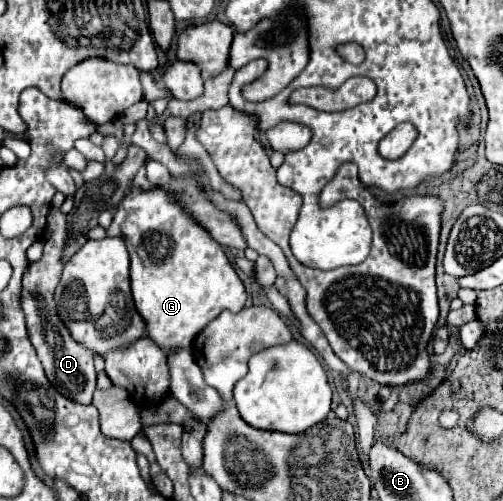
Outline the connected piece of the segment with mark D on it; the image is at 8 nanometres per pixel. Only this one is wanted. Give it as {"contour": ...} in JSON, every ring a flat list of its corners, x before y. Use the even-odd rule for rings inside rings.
{"contour":[[51,207,49,215,47,215,47,227,51,229,51,237,45,241,45,248,39,261,29,263,27,271,23,273,23,289,21,289,21,307,25,311,25,321,27,321,27,333,29,333,29,341,33,343,37,357,45,369,45,375,49,379,49,383,67,399,81,403,81,405,89,405,91,397,93,397,93,389,95,389,95,367,93,367,93,355,91,351,81,345,79,341,75,341,69,333,69,329,65,327,65,323,61,321,59,313,57,313,57,305,53,299,55,287,61,279,61,247,65,245,67,239,67,219,65,215,57,209]]}

